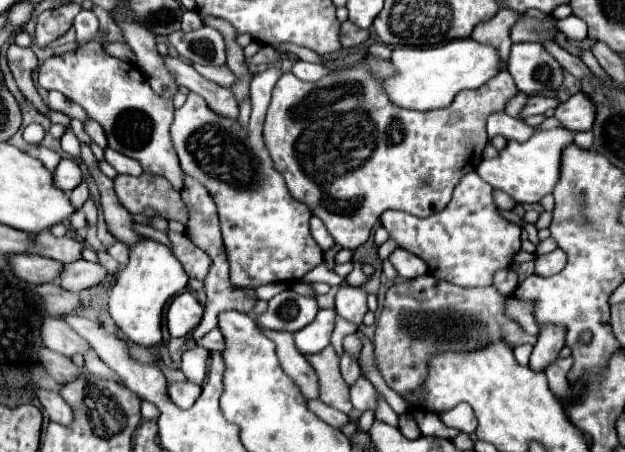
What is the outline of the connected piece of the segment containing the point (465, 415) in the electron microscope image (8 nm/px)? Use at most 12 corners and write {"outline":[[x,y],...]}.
{"outline":[[460,403],[441,413],[447,427],[473,433],[477,419],[473,409]]}

